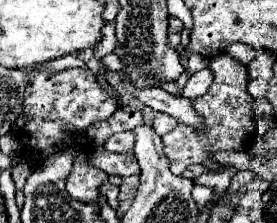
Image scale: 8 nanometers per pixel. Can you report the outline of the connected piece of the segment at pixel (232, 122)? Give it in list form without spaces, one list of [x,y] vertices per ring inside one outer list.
[[[220,54],[216,58],[210,58],[210,66],[214,72],[214,82],[208,88],[208,92],[200,98],[192,98],[192,106],[198,112],[198,116],[204,120],[204,130],[186,128],[184,122],[178,122],[178,126],[164,135],[166,156],[170,160],[170,170],[176,176],[182,176],[182,172],[194,164],[202,164],[210,170],[222,170],[222,164],[216,164],[214,154],[216,152],[228,152],[228,150],[244,150],[252,144],[252,138],[256,136],[256,116],[252,112],[254,98],[248,92],[248,70],[238,60],[234,60],[228,54]]]

